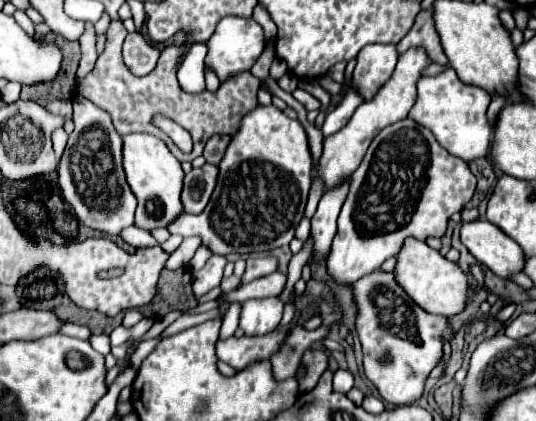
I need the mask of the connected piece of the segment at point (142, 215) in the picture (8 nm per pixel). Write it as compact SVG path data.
M128 134L124 140L124 170L132 192L138 198L136 226L142 230L168 228L180 214L184 206L180 202L180 190L184 186L184 170L168 146L150 134Z

